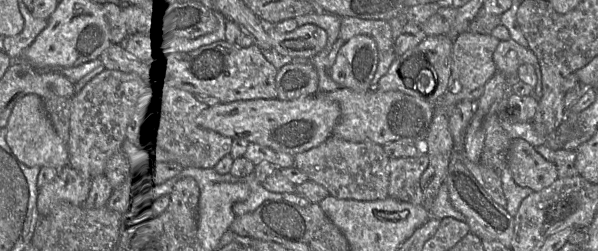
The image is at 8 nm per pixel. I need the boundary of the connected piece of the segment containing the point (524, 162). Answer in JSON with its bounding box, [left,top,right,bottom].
[508,139,558,192]

